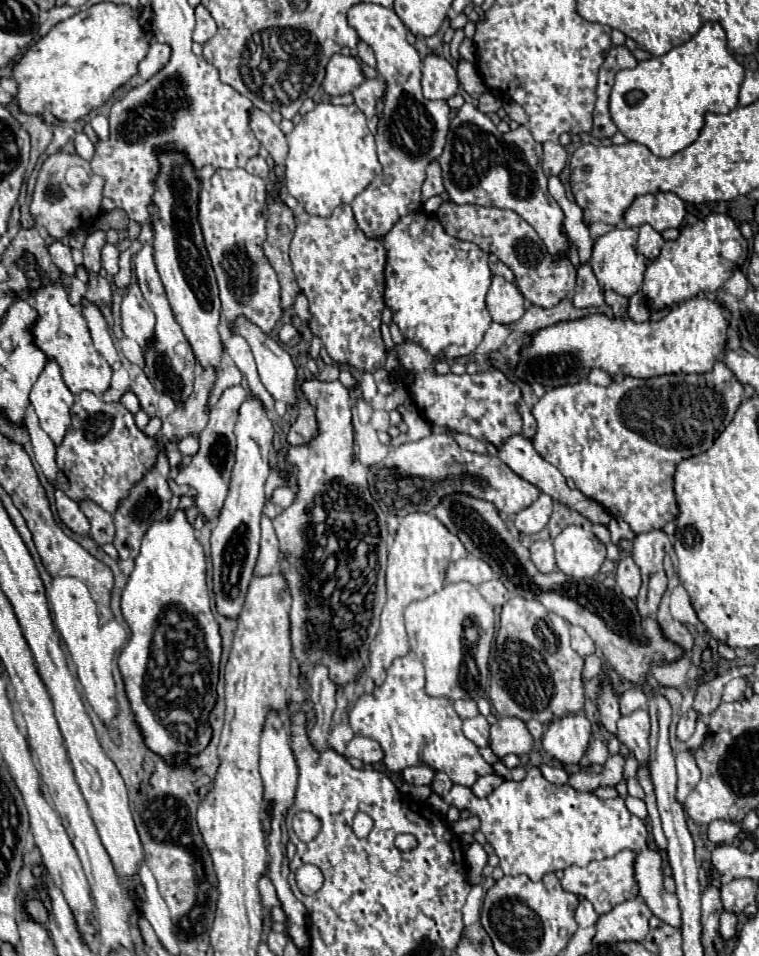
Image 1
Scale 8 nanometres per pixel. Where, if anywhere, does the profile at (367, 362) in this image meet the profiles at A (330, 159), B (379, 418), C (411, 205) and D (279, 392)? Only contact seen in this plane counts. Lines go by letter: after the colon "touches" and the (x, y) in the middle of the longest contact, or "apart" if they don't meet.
A: touches (324, 216)
B: apart
C: touches (360, 228)
D: apart

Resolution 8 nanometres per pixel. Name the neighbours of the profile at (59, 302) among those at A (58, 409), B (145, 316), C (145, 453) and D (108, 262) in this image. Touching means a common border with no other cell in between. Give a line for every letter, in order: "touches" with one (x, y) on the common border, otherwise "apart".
A: touches (62, 377)
B: apart
C: touches (90, 392)
D: apart

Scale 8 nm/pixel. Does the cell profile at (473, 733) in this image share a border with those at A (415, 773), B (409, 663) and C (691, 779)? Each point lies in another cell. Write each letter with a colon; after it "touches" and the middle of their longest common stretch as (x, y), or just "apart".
A: apart
B: touches (468, 738)
C: apart

